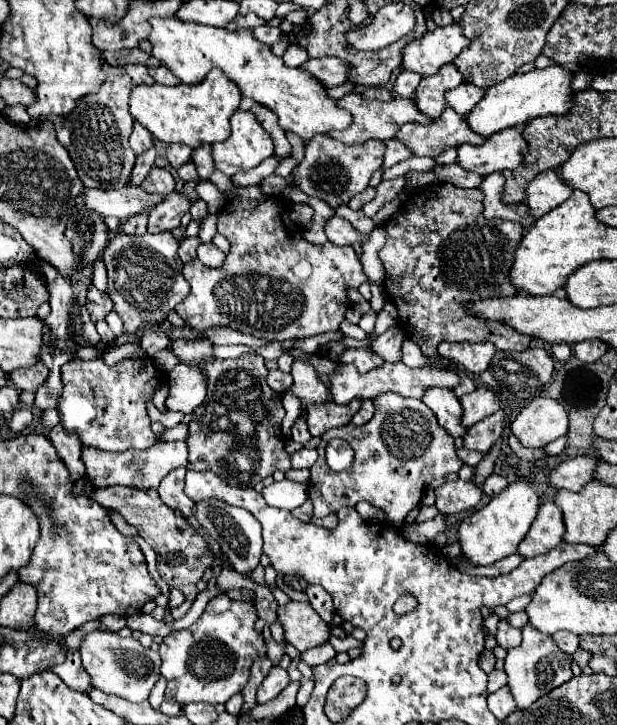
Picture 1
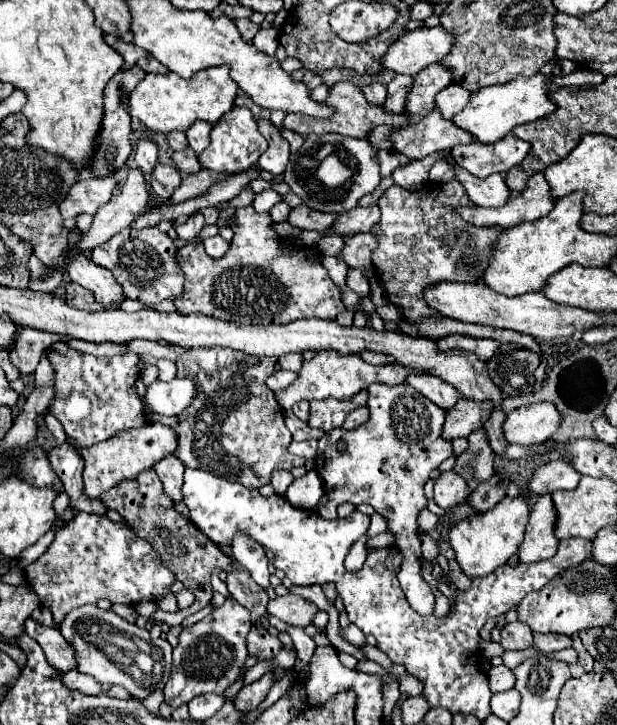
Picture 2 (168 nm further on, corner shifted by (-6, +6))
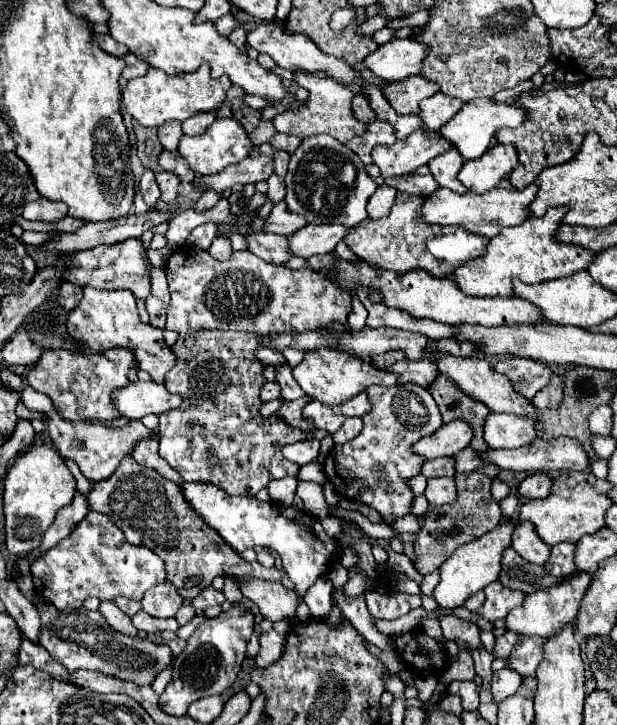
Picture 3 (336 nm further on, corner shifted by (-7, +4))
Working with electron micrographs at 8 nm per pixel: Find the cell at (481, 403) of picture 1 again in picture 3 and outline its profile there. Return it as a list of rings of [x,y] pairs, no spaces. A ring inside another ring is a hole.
[[[455,419],[451,423],[445,423],[441,429],[437,429],[431,437],[423,437],[415,443],[415,453],[437,459],[445,455],[455,455],[459,449],[467,447],[473,437],[473,427],[467,425],[463,419]]]

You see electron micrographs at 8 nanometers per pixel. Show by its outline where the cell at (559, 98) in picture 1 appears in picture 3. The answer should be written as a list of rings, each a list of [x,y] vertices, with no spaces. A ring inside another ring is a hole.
[[[471,99],[461,107],[461,111],[441,129],[441,135],[449,139],[455,149],[463,155],[463,159],[477,159],[481,157],[491,143],[495,141],[495,133],[505,127],[519,127],[527,119],[527,111],[517,107],[515,103],[497,103],[495,99]]]

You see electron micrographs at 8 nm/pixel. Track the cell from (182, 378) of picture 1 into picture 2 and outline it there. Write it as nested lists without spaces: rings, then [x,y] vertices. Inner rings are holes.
[[[172,379],[168,383],[154,381],[146,387],[144,405],[160,415],[180,415],[194,399],[196,385],[192,379]]]

